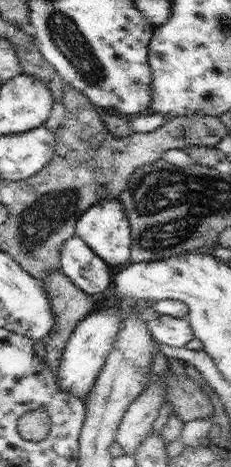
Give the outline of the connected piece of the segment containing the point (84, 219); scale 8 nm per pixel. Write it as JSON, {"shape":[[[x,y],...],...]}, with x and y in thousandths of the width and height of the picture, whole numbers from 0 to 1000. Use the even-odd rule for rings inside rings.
{"shape":[[[450,424],[355,458],[325,503],[459,563],[519,572],[567,555],[567,482],[515,424]]]}

